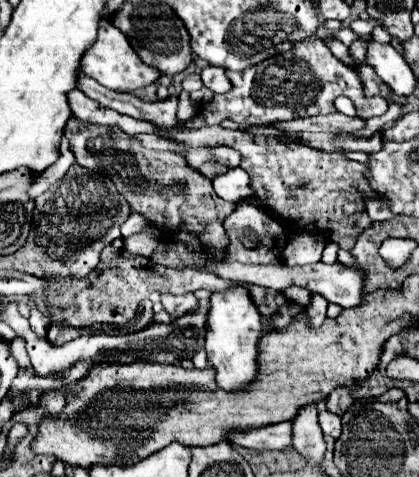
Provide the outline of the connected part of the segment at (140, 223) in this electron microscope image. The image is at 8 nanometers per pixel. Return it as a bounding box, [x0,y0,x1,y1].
[122,212,148,238]

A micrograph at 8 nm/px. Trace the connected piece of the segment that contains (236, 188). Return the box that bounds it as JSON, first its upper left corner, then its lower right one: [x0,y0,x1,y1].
[214,168,264,210]

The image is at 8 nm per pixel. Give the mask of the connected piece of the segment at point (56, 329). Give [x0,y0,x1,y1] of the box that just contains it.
[48,326,78,346]

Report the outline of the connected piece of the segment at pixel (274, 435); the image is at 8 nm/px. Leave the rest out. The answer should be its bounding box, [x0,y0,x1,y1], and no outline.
[228,422,292,450]

